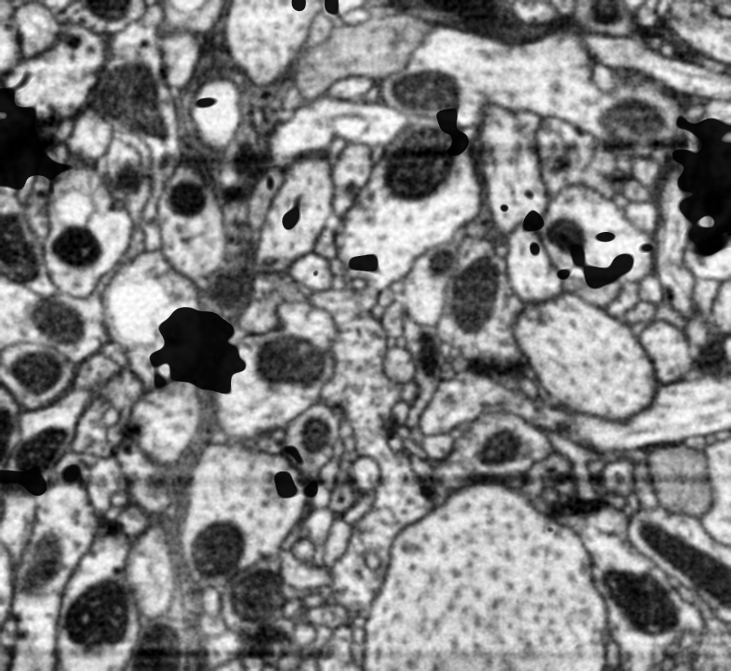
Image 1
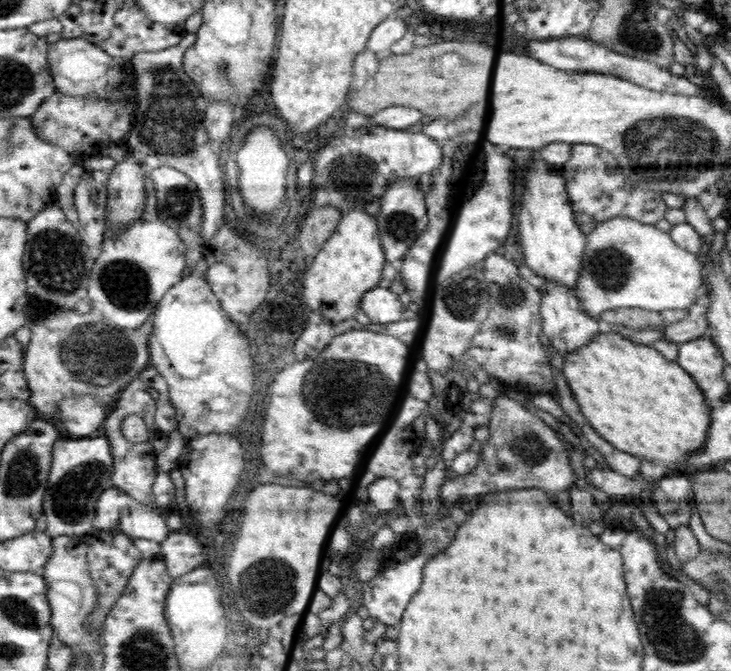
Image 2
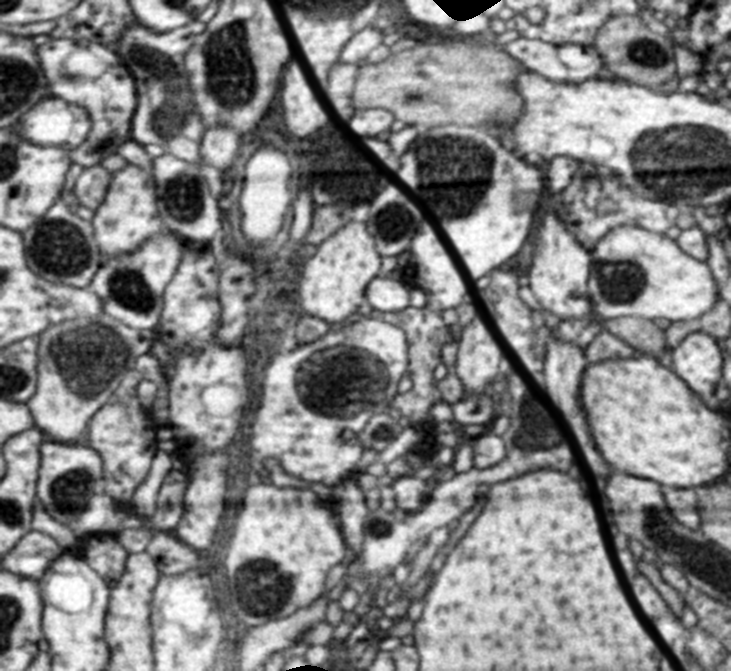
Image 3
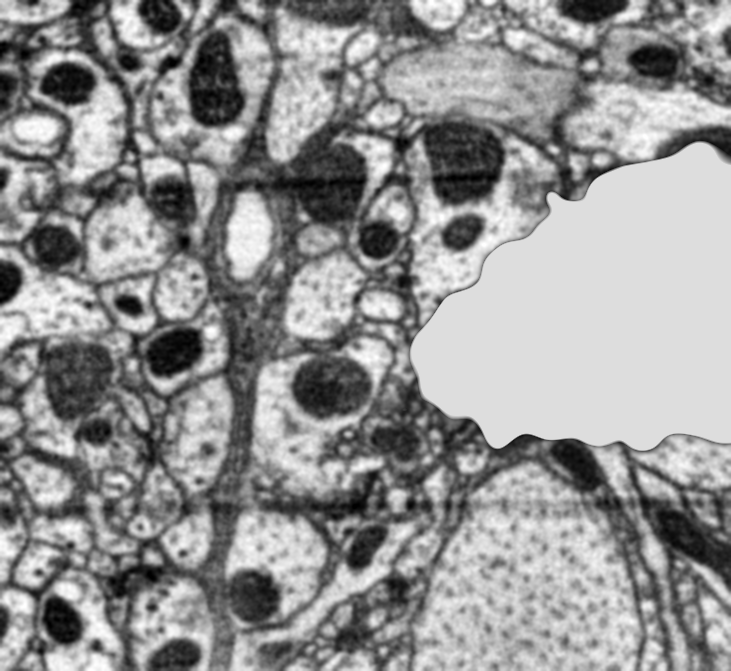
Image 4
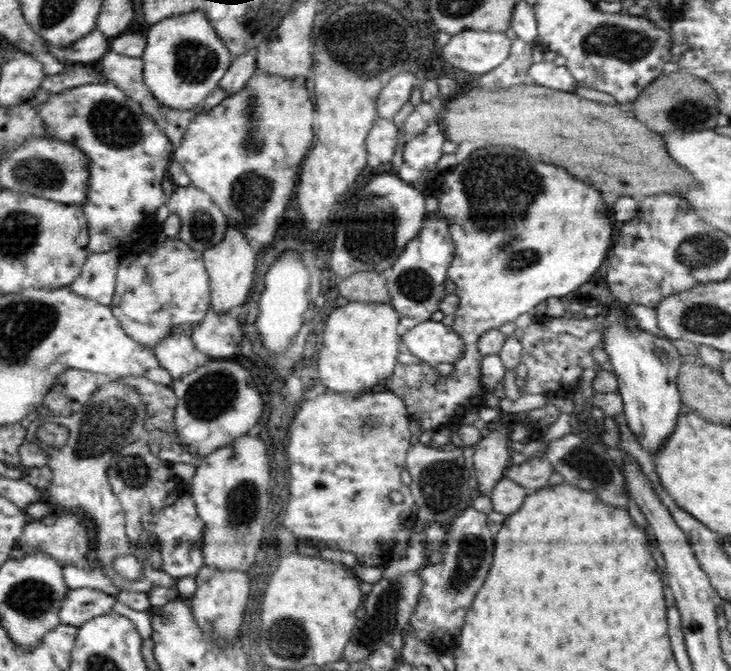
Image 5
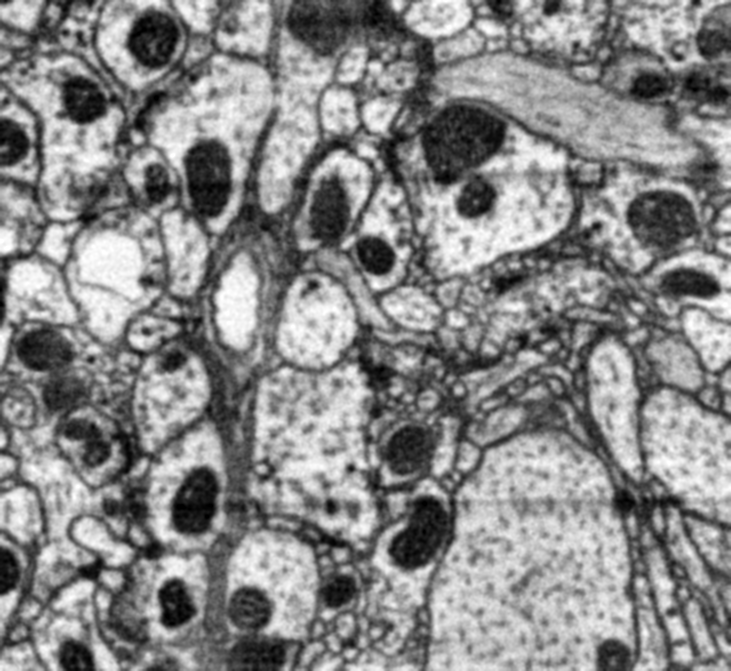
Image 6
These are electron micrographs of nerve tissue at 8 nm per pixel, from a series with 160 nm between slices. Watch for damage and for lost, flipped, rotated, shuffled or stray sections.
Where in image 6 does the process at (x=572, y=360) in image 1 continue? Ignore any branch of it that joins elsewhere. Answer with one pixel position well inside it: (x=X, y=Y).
(x=712, y=467)

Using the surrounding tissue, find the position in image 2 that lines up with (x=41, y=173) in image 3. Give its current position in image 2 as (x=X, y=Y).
(x=40, y=177)

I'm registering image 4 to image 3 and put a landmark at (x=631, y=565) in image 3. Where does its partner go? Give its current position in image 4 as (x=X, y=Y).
(x=645, y=556)

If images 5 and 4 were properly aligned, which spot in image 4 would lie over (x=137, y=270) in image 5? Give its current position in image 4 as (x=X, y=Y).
(x=98, y=234)

